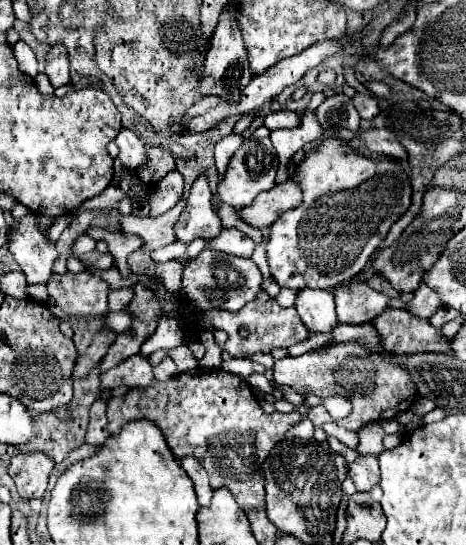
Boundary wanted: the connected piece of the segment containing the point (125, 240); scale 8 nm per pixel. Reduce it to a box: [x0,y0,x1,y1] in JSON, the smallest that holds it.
[88,227,142,277]

